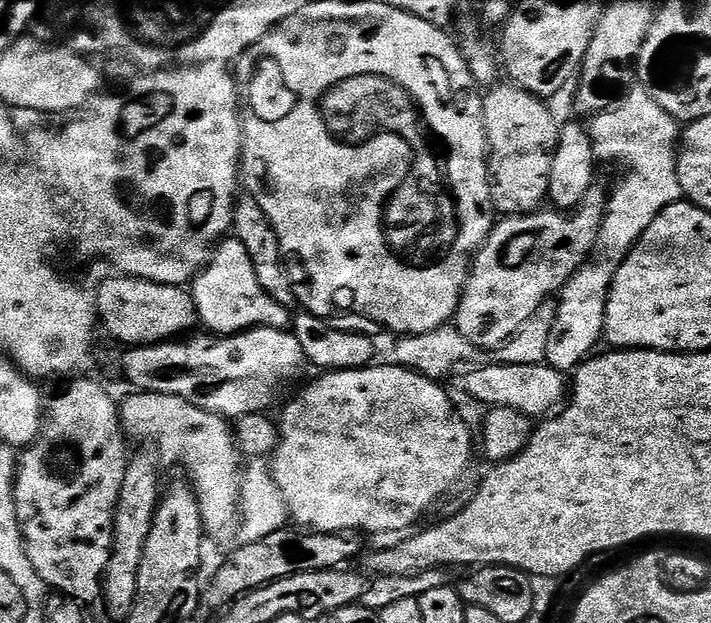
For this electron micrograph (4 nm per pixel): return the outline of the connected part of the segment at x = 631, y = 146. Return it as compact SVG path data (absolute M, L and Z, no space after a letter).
M642 86L633 87L624 93L616 103L606 110L597 112L587 125L590 138L596 145L594 154L597 161L624 160L624 177L608 192L608 212L604 215L602 230L598 234L598 242L594 246L588 261L572 275L566 286L558 293L558 314L554 318L554 326L550 329L550 342L546 346L546 362L551 368L568 374L579 367L592 353L597 351L596 343L601 343L606 322L608 295L612 289L614 278L622 266L622 262L630 254L630 250L642 238L642 234L654 222L656 215L666 206L681 203L684 191L678 178L676 158L678 145L682 139L682 128L678 121L666 114L658 102Z

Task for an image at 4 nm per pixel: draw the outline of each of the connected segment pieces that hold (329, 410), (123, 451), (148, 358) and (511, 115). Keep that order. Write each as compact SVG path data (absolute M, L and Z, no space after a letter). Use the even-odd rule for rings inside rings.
M373 362L367 368L338 368L321 371L317 375L320 377L313 384L306 385L300 393L297 391L283 405L283 408L285 407L284 413L278 416L280 440L276 444L276 451L271 457L270 463L274 478L284 495L284 501L288 503L289 517L301 529L314 532L342 532L345 534L400 531L400 533L403 533L408 530L403 530L403 528L408 528L411 524L417 523L416 525L419 525L421 523L419 520L439 502L440 496L446 495L463 478L464 471L467 470L468 463L472 460L472 432L468 429L467 422L456 413L456 408L452 405L447 390L443 388L445 385L426 378L414 370L404 368L401 364L395 362L380 363Z
M88 378L69 379L65 388L44 400L40 432L35 442L19 453L14 490L20 533L38 578L45 580L49 589L57 588L68 595L65 597L69 601L81 605L95 600L97 603L102 596L102 581L112 556L112 523L130 455L130 444L120 425L120 404L112 401L111 394L98 381L84 379Z
M256 327L250 329L250 331L239 332L238 335L222 336L217 337L202 332L202 335L192 337L188 336L185 338L176 339L173 338L168 341L160 341L159 344L147 344L137 345L127 349L127 352L122 358L122 368L127 374L126 378L129 382L130 387L135 391L150 391L152 393L162 393L167 396L178 396L182 397L184 401L190 402L194 406L198 406L200 409L206 409L210 413L218 413L219 416L223 416L228 420L237 420L244 417L246 414L254 413L267 413L271 411L272 406L277 406L293 391L294 380L298 379L304 368L306 369L307 360L305 358L305 351L302 350L302 344L298 342L298 338L293 331L283 328L272 328L272 327ZM136 372L152 372L152 384L148 380L143 380Z
M500 82L487 89L484 96L484 129L488 135L488 171L492 181L492 202L497 213L504 216L523 216L525 212L535 212L541 207L540 203L545 203L548 194L548 183L550 182L550 162L554 158L554 150L558 146L558 134L562 127L561 121L556 121L556 116L547 108L545 101L541 97L530 94L522 90L518 85L511 82Z

